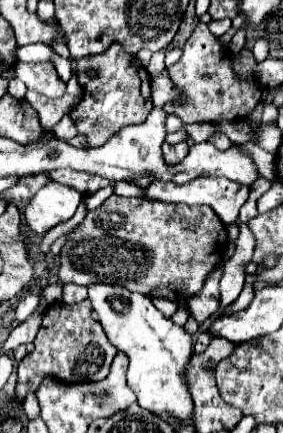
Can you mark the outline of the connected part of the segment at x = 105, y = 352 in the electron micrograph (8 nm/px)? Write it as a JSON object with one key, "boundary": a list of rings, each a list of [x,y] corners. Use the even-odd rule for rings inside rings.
{"boundary":[[[62,301],[52,303],[46,313],[42,327],[34,339],[34,353],[24,357],[18,365],[18,397],[24,399],[28,391],[36,391],[46,375],[60,377],[62,381],[100,381],[108,375],[108,367],[118,349],[102,333],[100,323],[92,317],[92,303],[80,301],[66,305]]]}

